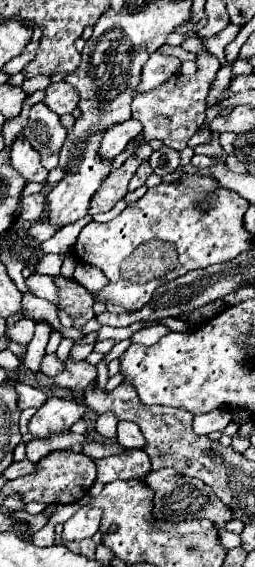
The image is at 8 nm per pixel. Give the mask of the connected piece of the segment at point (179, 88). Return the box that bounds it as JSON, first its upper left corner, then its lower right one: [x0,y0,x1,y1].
[132,54,220,152]

